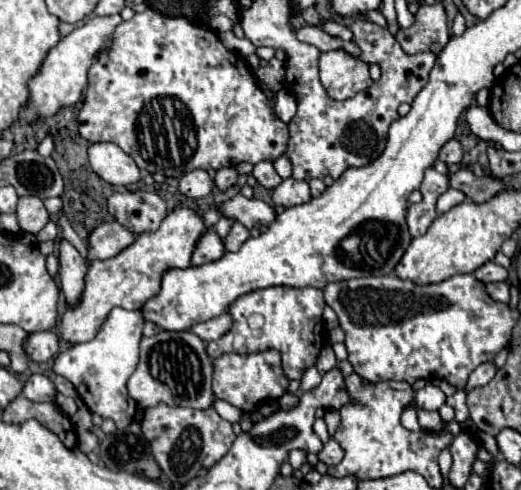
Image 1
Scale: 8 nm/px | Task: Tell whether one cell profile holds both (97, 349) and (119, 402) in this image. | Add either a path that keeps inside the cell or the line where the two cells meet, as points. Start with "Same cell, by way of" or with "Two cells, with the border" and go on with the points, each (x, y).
Same cell, by way of (107, 376)

